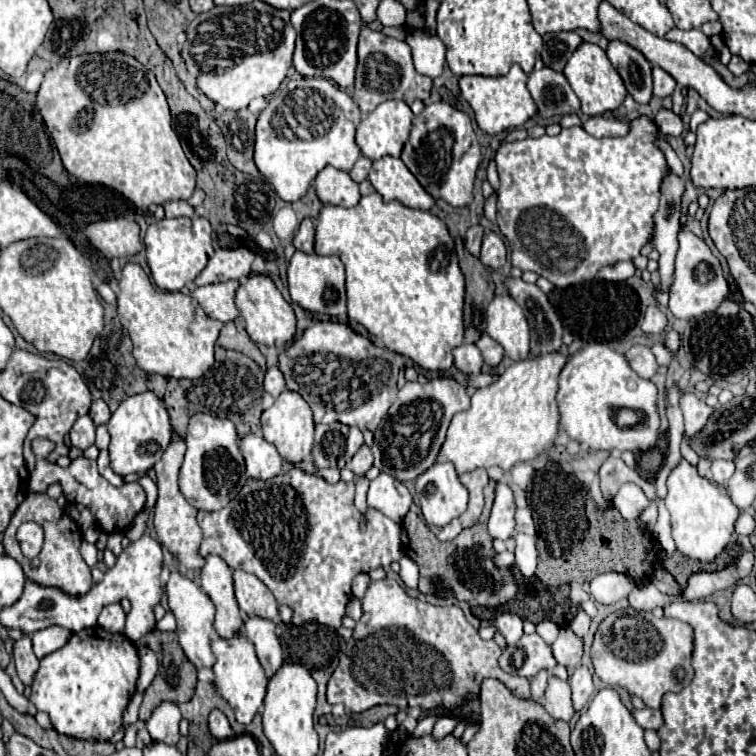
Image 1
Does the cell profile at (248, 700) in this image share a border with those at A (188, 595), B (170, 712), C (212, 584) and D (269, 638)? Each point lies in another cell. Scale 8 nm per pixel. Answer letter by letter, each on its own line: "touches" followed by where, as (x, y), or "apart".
A: touches (212, 650)
B: apart
C: touches (226, 638)
D: touches (256, 655)

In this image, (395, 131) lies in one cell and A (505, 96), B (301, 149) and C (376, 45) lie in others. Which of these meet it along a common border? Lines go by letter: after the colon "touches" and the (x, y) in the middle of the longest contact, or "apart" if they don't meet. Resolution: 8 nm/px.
A: apart
B: touches (355, 136)
C: touches (388, 100)

